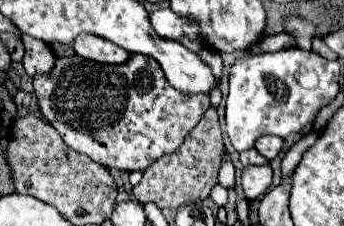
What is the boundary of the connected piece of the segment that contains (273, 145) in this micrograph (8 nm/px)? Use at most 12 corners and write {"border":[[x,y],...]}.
{"border":[[262,136],[256,148],[264,158],[274,160],[282,150],[280,136]]}

